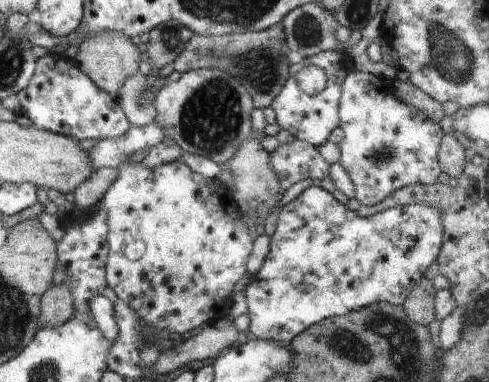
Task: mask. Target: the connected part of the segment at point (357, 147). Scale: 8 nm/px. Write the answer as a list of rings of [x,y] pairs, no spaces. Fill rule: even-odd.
[[[357,70],[347,74],[342,83],[338,113],[340,127],[345,137],[339,144],[341,159],[338,162],[343,165],[347,175],[351,178],[355,187],[354,198],[361,203],[361,206],[377,205],[393,191],[405,186],[417,183],[431,185],[437,182],[437,177],[442,172],[438,153],[445,133],[439,124],[431,121],[422,111],[401,103],[395,97],[393,90],[390,79]]]

